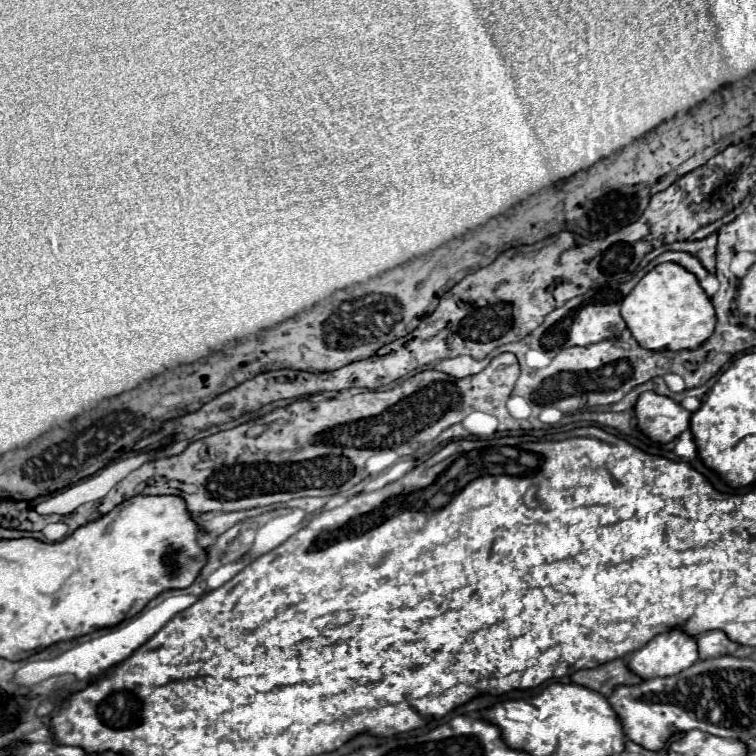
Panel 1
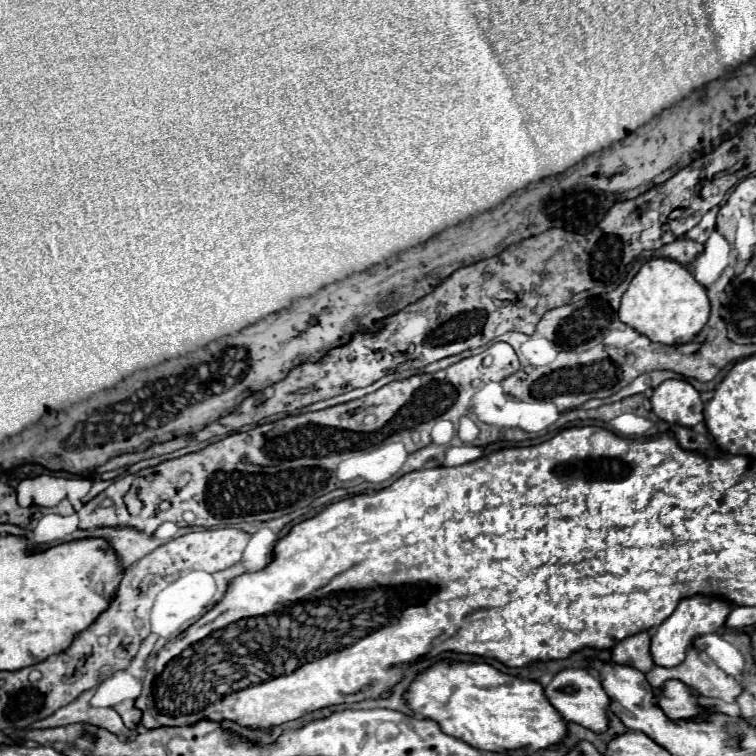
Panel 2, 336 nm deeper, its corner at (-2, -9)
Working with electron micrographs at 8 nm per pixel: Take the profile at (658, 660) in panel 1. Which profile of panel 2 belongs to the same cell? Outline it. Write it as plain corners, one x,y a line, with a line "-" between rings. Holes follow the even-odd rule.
693,595
683,599
677,609
671,613
671,617
667,617
661,625
657,625
657,629
651,635
651,655
655,665
663,665
663,667
675,667
685,659
685,653
689,649
689,645
695,641
695,637
705,635
705,633
717,633
727,615
733,609
731,601
721,599
721,597
713,597
713,595

